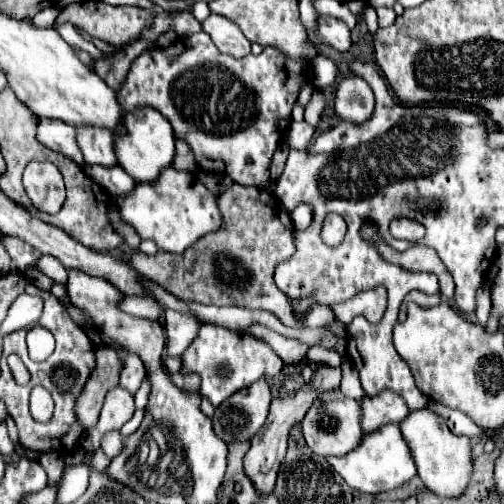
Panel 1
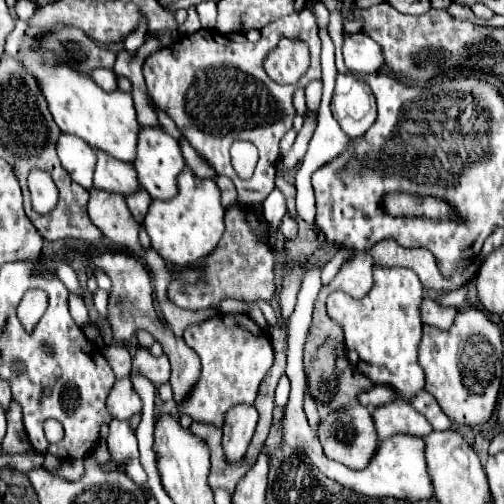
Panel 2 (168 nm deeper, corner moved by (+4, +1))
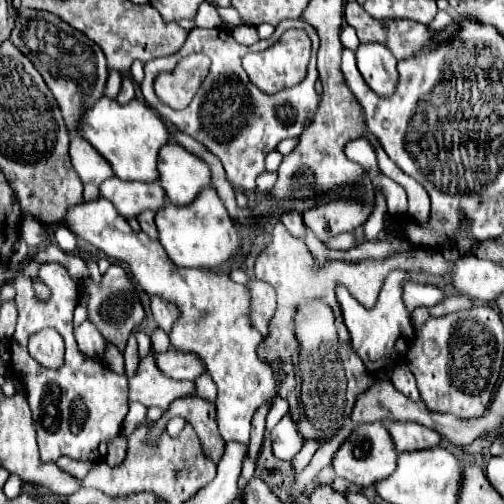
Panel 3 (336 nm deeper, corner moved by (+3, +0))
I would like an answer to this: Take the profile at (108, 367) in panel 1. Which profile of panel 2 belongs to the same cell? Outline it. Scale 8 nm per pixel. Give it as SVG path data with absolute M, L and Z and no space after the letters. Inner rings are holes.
M107 345L103 347L103 357L109 361L115 377L129 377L131 373L131 355L125 347L119 347L119 345Z

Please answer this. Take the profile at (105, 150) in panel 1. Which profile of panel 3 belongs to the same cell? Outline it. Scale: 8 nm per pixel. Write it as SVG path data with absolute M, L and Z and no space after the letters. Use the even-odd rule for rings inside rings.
M110 178L102 182L100 192L104 198L108 198L116 206L116 210L126 220L136 218L144 210L156 212L166 204L166 192L160 188L158 182L154 182L152 188L134 188L134 182Z

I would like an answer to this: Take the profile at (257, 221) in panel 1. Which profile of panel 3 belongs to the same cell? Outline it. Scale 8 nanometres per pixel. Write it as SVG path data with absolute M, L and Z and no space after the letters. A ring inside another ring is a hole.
M152 298L152 314L154 314L154 320L156 324L164 330L164 332L170 332L172 330L172 324L176 322L178 318L178 308L162 298Z

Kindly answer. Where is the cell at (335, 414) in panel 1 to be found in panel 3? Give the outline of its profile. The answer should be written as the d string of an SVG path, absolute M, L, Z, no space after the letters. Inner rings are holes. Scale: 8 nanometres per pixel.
M374 422L366 428L366 438L362 442L356 442L356 438L346 440L342 444L342 448L336 452L336 458L332 464L340 478L344 478L356 486L368 488L368 486L374 486L374 482L388 478L396 466L396 460L398 460L398 454L394 450L394 442L390 438L388 430L380 422Z

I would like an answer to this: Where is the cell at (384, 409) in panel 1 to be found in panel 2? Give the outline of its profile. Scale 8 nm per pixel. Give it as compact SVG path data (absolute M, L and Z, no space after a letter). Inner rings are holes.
M389 401L377 407L373 411L373 423L377 429L377 437L381 441L391 437L393 433L407 433L407 435L421 437L431 431L427 419L405 401Z

